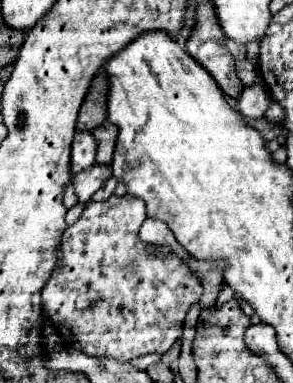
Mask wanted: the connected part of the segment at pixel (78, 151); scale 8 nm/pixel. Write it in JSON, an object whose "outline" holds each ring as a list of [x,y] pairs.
{"outline":[[[77,131],[71,145],[71,175],[95,163],[95,141],[89,131]]]}

